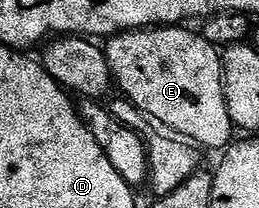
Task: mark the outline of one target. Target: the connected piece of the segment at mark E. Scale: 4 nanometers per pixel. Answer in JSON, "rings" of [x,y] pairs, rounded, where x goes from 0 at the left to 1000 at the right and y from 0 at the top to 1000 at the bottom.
{"rings":[[[610,125],[456,154],[417,197],[405,274],[421,284],[448,409],[456,394],[521,514],[641,596],[622,601],[641,620],[672,615],[687,659],[726,663],[795,716],[838,712],[907,635],[869,486],[861,269],[799,207],[788,168],[761,159],[757,173],[722,139],[714,125]]]}

